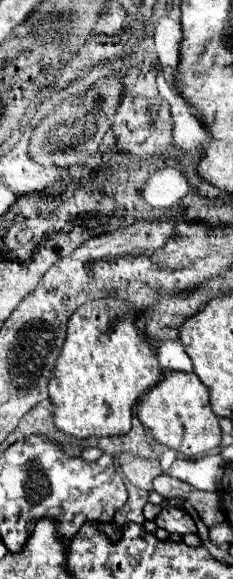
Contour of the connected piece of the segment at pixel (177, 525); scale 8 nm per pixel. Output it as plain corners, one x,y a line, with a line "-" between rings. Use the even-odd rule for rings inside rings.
164,506
154,522
158,524
158,528
168,530
170,534
174,532
176,534
188,534
188,532
196,534
196,524
192,516
184,508
178,508
178,506

